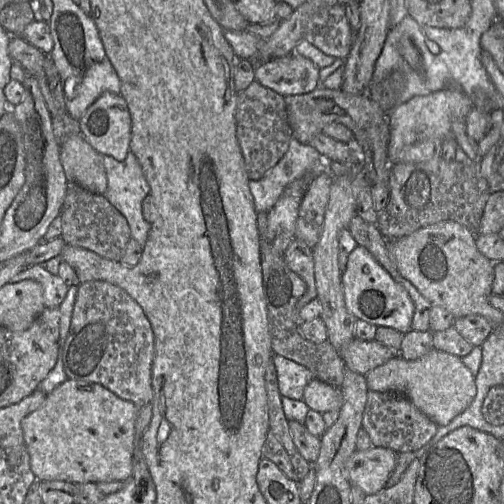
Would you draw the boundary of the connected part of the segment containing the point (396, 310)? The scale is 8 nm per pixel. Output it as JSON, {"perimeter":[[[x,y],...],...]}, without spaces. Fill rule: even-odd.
{"perimeter":[[[356,245],[349,254],[346,269],[341,275],[341,283],[345,305],[358,320],[393,328],[402,334],[411,330],[414,304],[408,292],[392,279],[365,247]]]}

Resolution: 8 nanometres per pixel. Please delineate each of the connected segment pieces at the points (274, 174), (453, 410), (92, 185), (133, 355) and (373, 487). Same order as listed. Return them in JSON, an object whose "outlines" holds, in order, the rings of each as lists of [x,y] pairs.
{"outlines":[[[[292,138],[289,148],[282,159],[269,170],[261,179],[250,180],[249,188],[254,199],[256,212],[268,212],[283,195],[287,187],[294,181],[306,179],[307,186],[310,180],[323,171],[328,171],[328,162],[319,151],[311,144],[302,144],[297,139]]],[[[434,349],[417,360],[405,360],[398,355],[369,371],[364,377],[368,390],[403,394],[438,427],[448,425],[466,410],[476,394],[476,377],[462,359]]],[[[81,134],[61,143],[60,159],[68,182],[74,182],[95,194],[105,194],[107,176],[103,155],[95,151]]],[[[93,280],[81,283],[78,286],[78,292],[76,295],[76,300],[72,312],[71,324],[69,334],[66,338],[64,351],[63,351],[63,366],[64,371],[69,379],[87,381],[92,383],[101,384],[105,388],[109,389],[111,392],[116,394],[118,397],[132,402],[137,409],[137,416],[135,421],[135,445],[133,452],[133,477],[136,480],[142,480],[149,477],[149,469],[147,467],[144,455],[142,453],[142,437],[146,431],[152,417],[152,400],[153,400],[153,388],[152,388],[152,363],[154,359],[154,334],[149,320],[144,314],[142,308],[131,298],[122,288],[113,285],[109,282],[101,280]]],[[[371,446],[368,450],[355,450],[345,465],[345,478],[352,486],[361,488],[366,495],[376,494],[386,488],[395,469],[398,453],[392,449]]]]}

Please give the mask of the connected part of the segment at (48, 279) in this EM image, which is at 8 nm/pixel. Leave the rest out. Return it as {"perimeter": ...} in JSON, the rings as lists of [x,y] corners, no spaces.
{"perimeter":[[[40,264],[27,267],[12,277],[10,283],[17,283],[26,279],[35,280],[42,285],[46,308],[58,308],[69,288],[58,275],[51,274]]]}

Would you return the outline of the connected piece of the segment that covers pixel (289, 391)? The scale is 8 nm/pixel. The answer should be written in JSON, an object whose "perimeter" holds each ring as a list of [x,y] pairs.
{"perimeter":[[[274,354],[279,391],[282,396],[302,400],[305,387],[314,378],[312,372],[293,360]]]}

